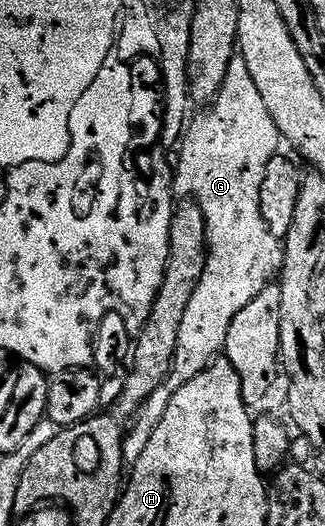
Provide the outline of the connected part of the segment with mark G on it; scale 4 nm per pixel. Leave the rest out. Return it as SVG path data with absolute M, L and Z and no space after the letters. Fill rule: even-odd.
M236 55L229 63L221 91L210 108L200 113L203 114L195 122L190 122L185 140L178 150L179 166L176 164L173 169L173 189L180 198L190 199L199 205L205 215L207 266L197 291L193 291L193 300L189 307L185 307L185 319L181 319L181 335L177 335L177 351L171 373L163 380L161 387L149 395L134 418L135 426L132 429L130 426L124 436L123 459L127 463L141 459L141 454L145 452L153 431L157 431L157 423L161 423L173 395L181 391L189 379L201 375L201 371L205 371L224 352L229 323L237 319L237 311L241 311L241 307L249 307L249 303L253 303L253 299L257 299L257 295L261 295L261 291L265 291L265 287L278 278L283 267L280 238L271 234L261 215L261 183L265 179L265 167L269 167L269 159L280 152L281 138L277 123L273 123L273 115L269 115L269 107L265 107L265 99L261 99L261 91L257 91L257 83L253 83L253 75L249 75L249 67L242 55Z

